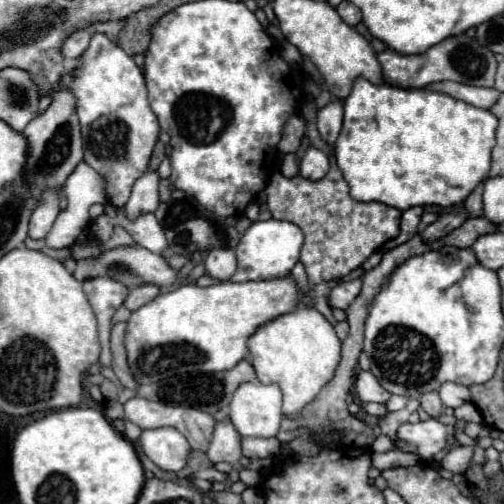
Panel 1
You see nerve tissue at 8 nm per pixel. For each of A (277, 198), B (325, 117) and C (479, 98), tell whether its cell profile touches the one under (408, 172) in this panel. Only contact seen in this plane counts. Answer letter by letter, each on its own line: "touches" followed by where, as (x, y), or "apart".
A: touches (364, 201)
B: touches (342, 123)
C: touches (457, 98)

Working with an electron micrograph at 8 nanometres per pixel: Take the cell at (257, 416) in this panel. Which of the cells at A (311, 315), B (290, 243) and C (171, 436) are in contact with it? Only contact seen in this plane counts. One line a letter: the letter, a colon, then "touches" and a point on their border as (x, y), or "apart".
A: touches (278, 387)
B: apart
C: apart

